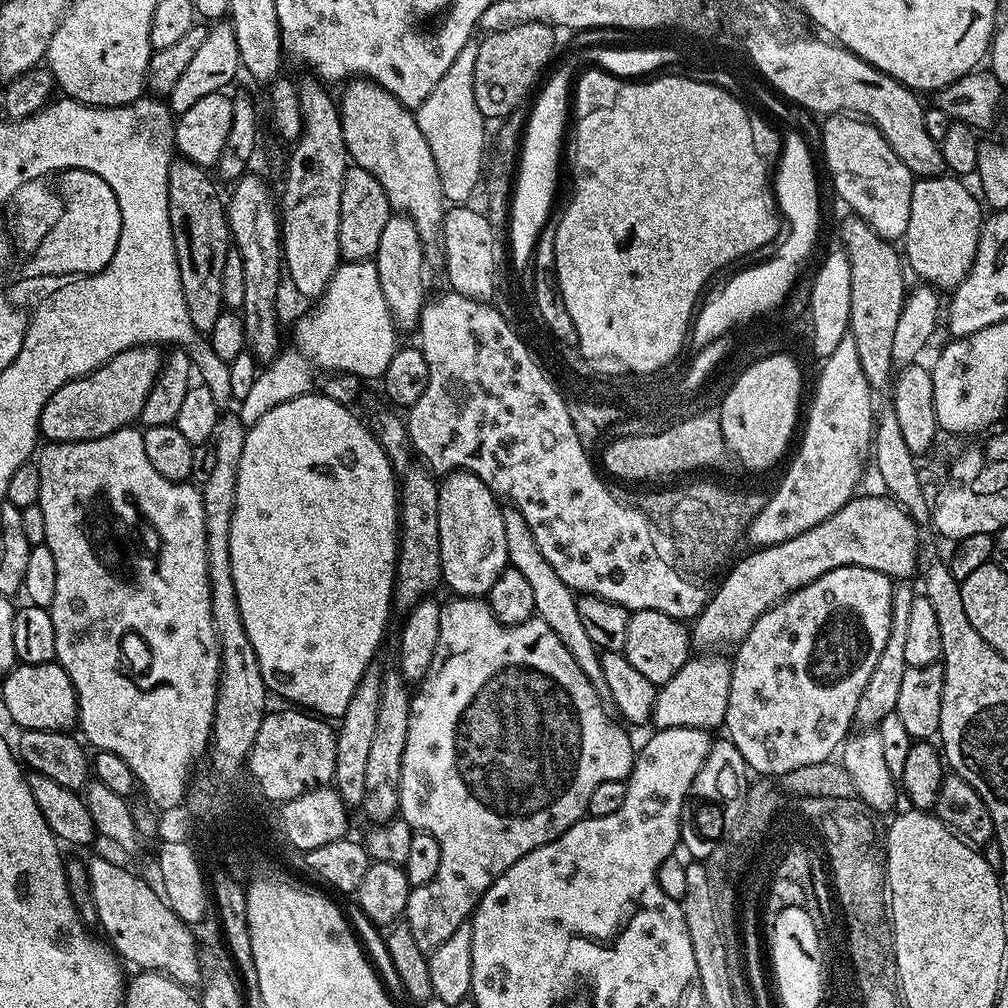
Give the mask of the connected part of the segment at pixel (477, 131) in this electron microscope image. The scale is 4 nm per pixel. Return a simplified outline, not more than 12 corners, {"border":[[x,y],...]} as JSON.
{"border":[[478,43],[462,46],[414,112],[444,199],[468,199],[486,171],[474,102]]}

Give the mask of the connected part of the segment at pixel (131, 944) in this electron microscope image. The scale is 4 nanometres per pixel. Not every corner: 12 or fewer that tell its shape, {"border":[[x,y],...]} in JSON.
{"border":[[104,856],[87,866],[121,961],[199,985],[195,931]]}

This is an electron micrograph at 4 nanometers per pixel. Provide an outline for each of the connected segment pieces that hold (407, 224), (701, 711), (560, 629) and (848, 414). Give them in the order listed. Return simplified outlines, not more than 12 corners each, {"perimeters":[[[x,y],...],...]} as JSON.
{"perimeters":[[[393,214],[374,257],[397,329],[424,309],[424,245]],[[696,654],[659,685],[651,723],[719,729],[724,654]],[[505,507],[508,563],[525,575],[535,615],[570,650],[595,693],[608,687],[575,593]],[[852,335],[820,366],[800,453],[748,527],[786,542],[857,495],[873,447]]]}

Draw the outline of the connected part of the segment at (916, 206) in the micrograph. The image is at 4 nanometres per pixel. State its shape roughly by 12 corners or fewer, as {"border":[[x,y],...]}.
{"border":[[955,175],[917,179],[902,253],[951,290],[978,250],[982,204]]}

